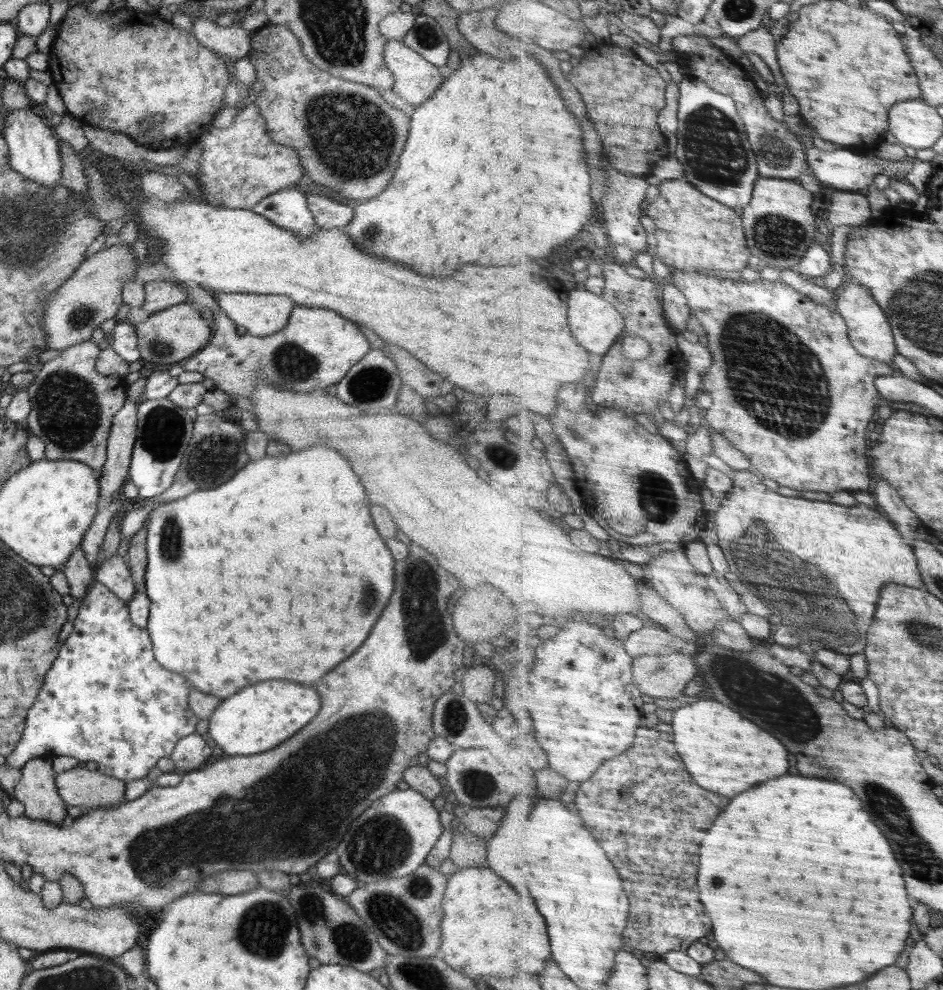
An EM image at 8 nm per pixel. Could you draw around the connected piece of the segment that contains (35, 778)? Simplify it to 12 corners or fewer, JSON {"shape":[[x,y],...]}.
{"shape":[[33,758],[12,798],[26,818],[62,826],[52,762]]}

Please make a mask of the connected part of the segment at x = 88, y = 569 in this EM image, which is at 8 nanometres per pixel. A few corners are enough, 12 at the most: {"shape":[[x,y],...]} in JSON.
{"shape":[[78,546],[61,569],[74,600],[94,580],[90,561]]}

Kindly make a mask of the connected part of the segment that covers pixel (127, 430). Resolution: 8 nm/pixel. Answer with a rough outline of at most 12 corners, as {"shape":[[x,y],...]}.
{"shape":[[127,396],[114,415],[104,466],[97,472],[102,498],[128,479],[137,402]]}

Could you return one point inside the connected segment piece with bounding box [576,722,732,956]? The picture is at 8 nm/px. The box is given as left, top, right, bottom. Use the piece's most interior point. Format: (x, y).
(645, 807)

